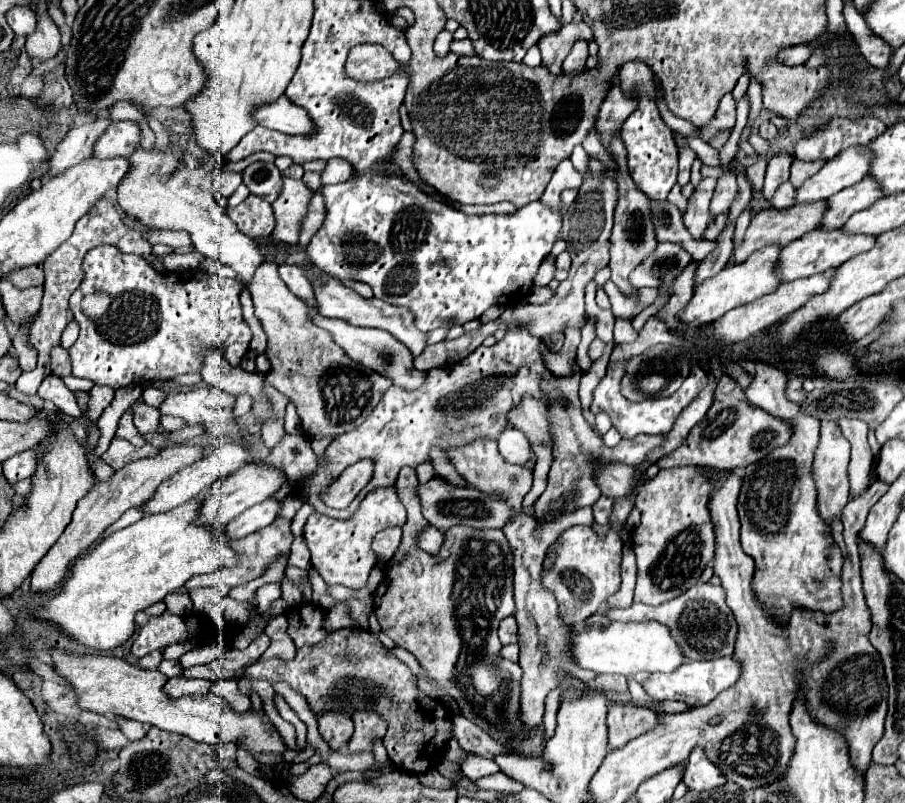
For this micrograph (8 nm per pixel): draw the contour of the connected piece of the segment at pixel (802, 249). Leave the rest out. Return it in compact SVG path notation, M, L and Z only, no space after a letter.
M812 230L808 234L804 234L802 238L790 242L788 246L782 248L780 256L778 256L778 276L780 282L790 282L790 280L798 280L798 278L810 278L814 274L822 274L830 268L838 268L842 266L846 260L870 250L874 246L874 236L864 236L864 234L846 234L842 230Z

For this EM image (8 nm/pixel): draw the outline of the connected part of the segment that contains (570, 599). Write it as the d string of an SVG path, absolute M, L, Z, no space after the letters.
M570 526L556 542L556 558L552 568L542 570L542 586L550 590L558 602L558 616L564 624L576 626L598 612L600 604L618 592L620 586L622 540L614 530L598 536L590 526Z

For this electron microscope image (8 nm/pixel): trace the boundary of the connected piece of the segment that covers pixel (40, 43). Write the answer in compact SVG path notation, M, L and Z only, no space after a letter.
M46 14L38 16L36 32L26 38L26 50L36 62L48 60L60 50L60 30Z

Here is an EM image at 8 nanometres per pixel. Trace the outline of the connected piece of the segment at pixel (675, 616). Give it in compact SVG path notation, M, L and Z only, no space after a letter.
M694 584L690 590L686 590L682 596L660 604L660 606L644 606L644 604L632 604L626 610L616 610L604 604L604 614L610 620L618 622L646 622L656 620L668 626L674 640L678 640L678 646L682 646L682 652L688 660L714 660L722 656L730 656L736 642L736 620L732 610L724 602L724 590L722 586L712 584Z

